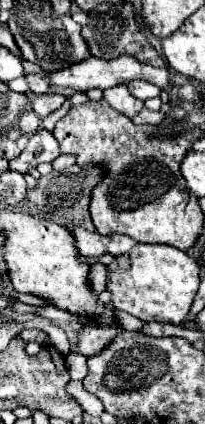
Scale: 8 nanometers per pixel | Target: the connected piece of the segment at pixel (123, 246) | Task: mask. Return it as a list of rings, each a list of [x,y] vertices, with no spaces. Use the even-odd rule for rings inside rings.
[[[111,234],[111,242],[109,242],[109,248],[107,248],[107,250],[109,250],[111,254],[115,254],[115,256],[121,256],[121,254],[129,254],[135,244],[137,244],[137,242],[131,240],[131,238],[125,236],[125,234]]]

